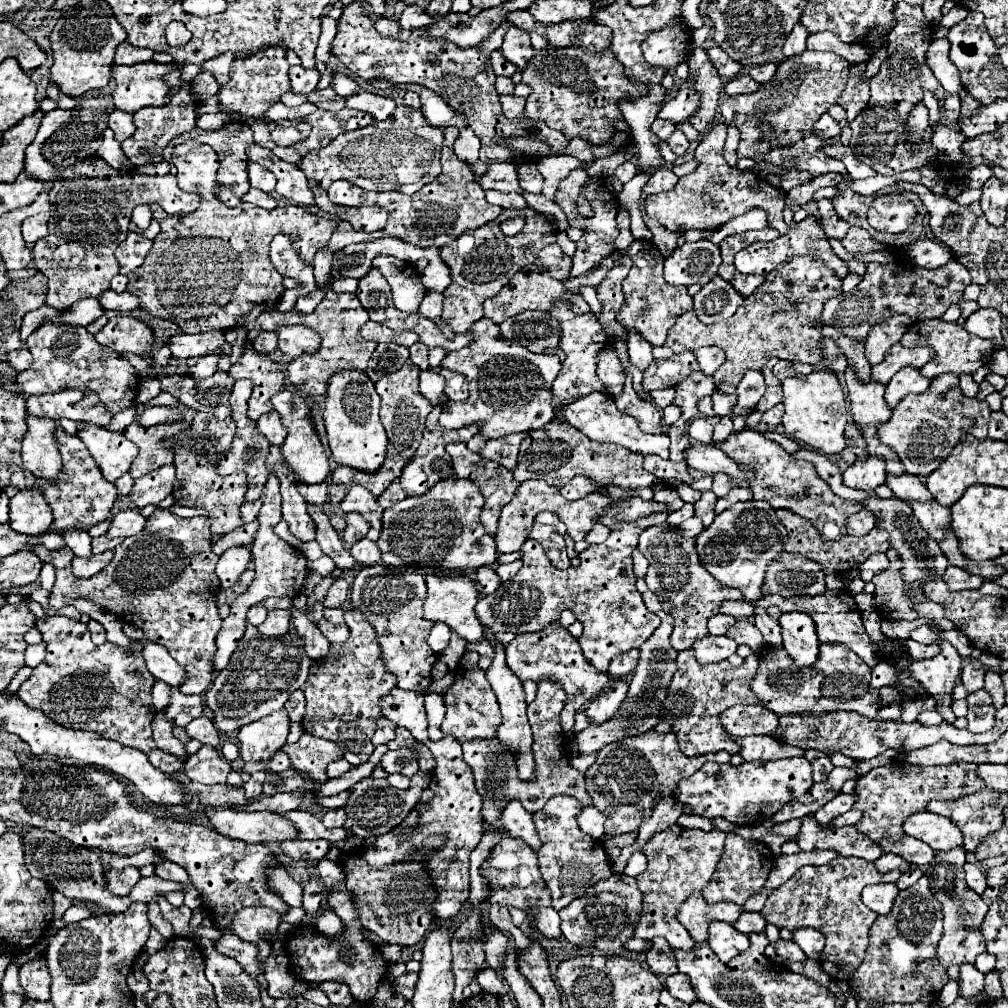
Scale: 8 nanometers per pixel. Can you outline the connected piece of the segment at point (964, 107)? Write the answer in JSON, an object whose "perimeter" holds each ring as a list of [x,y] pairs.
{"perimeter":[[[962,89],[962,91],[960,91],[960,99],[961,117],[968,117],[970,113],[974,113],[974,109],[978,109],[978,107],[980,107],[980,101],[978,101],[978,99],[974,99],[966,89]]]}

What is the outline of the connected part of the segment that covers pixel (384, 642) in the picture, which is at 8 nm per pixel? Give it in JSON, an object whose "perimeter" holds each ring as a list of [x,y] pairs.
{"perimeter":[[[380,563],[360,569],[352,583],[352,609],[360,609],[376,629],[386,669],[398,677],[400,689],[412,689],[418,693],[426,693],[428,685],[432,685],[430,671],[436,663],[436,655],[426,643],[428,633],[434,627],[434,621],[422,617],[424,597],[424,575],[408,569],[396,571]]]}

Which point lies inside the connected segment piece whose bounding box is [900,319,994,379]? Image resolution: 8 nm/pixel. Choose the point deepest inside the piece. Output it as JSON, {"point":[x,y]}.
{"point":[955,348]}

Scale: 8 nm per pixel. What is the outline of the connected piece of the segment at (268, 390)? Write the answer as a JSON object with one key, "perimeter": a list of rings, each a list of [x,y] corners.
{"perimeter":[[[250,343],[244,345],[244,349],[250,349],[250,351],[242,353],[240,361],[232,365],[230,375],[234,379],[246,377],[254,381],[254,389],[248,399],[248,417],[256,421],[264,413],[274,411],[274,405],[270,403],[270,399],[274,393],[284,389],[284,367],[272,357],[256,353]]]}

